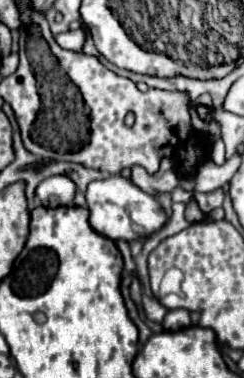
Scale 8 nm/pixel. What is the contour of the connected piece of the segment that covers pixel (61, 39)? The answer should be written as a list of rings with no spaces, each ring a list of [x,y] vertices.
[[[77,29],[77,31],[67,31],[67,33],[59,33],[55,35],[55,41],[59,47],[69,49],[69,51],[81,51],[83,43],[85,43],[85,31]]]

